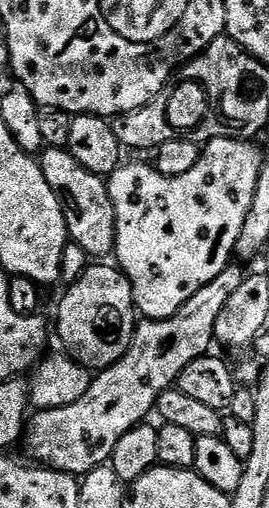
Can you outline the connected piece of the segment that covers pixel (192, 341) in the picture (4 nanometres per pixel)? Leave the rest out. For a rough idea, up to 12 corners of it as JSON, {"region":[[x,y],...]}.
{"region":[[231,263],[63,408],[34,412],[30,458],[76,477],[112,460],[247,275]]}

